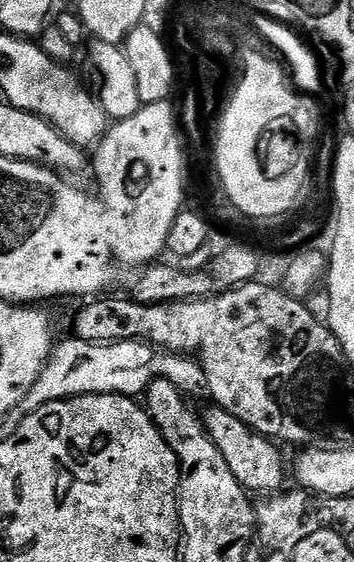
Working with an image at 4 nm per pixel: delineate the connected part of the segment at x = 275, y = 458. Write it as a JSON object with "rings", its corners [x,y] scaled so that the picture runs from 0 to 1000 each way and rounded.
{"rings":[[[607,719],[590,724],[590,730],[573,731],[571,737],[576,767],[588,770],[593,783],[605,783],[616,804],[638,811],[638,827],[647,829],[650,840],[661,840],[672,861],[684,861],[703,875],[726,872],[734,883],[799,874],[808,859],[802,859],[802,815],[791,810],[794,795],[771,781],[715,765],[709,758],[684,754],[672,740],[650,740],[650,733],[638,733],[627,724]]]}

